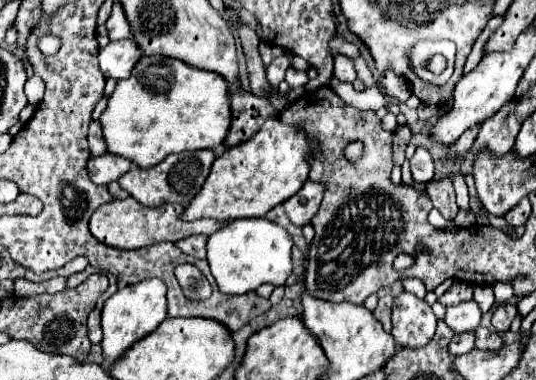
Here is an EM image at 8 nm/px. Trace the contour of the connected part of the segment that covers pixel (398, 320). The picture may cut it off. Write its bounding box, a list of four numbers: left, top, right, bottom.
[390,291,438,347]

